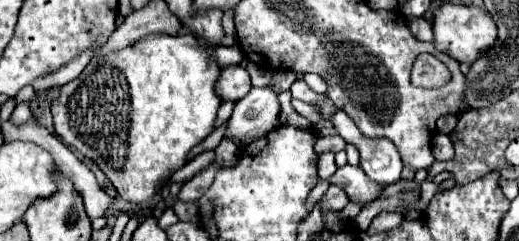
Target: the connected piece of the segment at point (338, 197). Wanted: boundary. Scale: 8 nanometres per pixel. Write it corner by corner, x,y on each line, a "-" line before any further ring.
330,185
328,191
324,193
324,197
320,199
320,203
324,203
324,207
332,207
332,211
340,211
340,209
346,207
346,203
348,203
348,195
346,195
340,187

